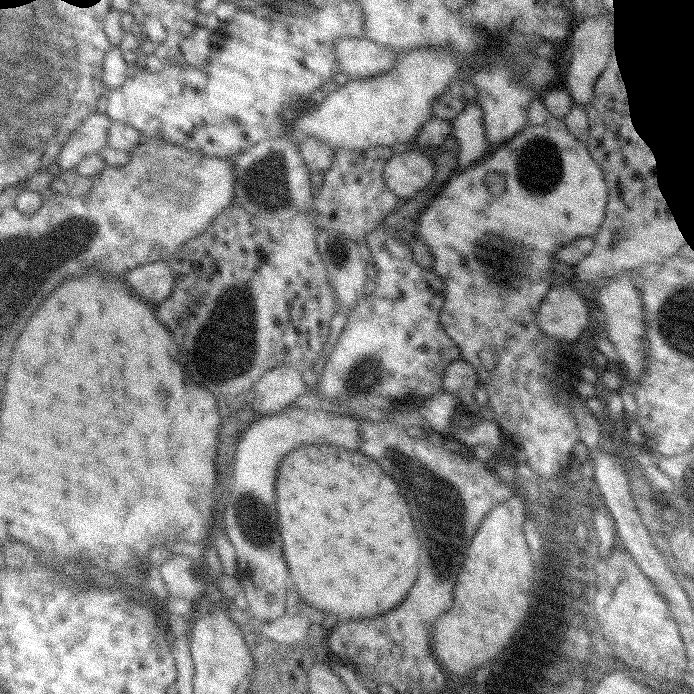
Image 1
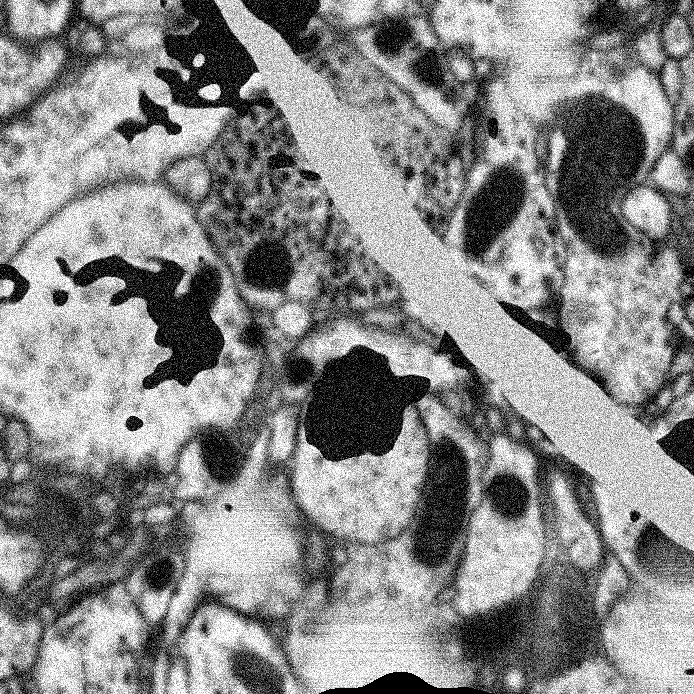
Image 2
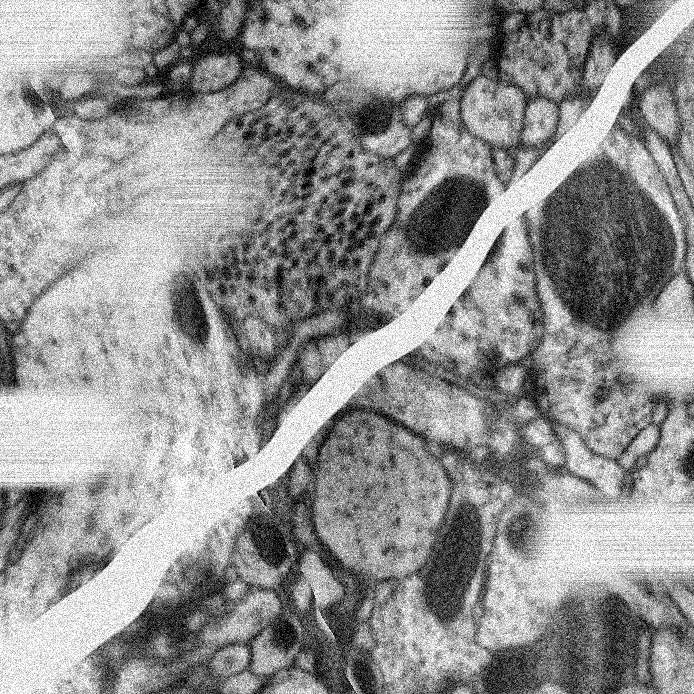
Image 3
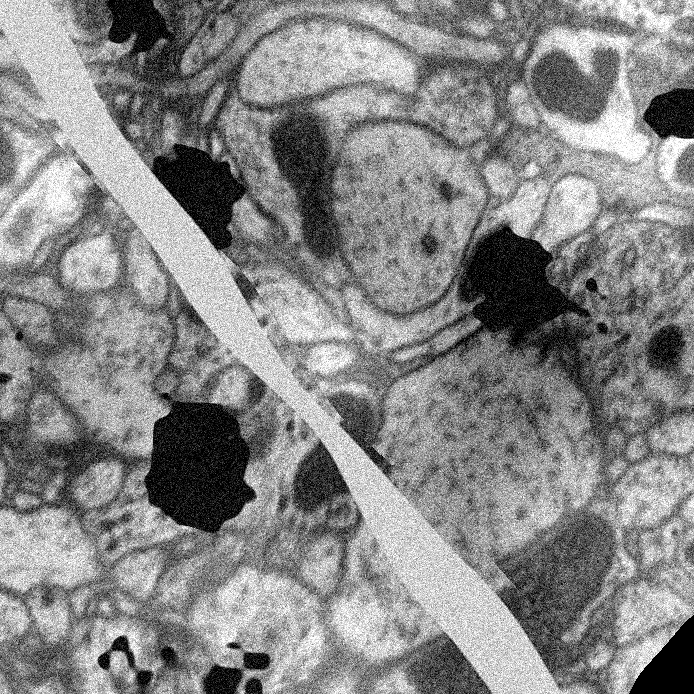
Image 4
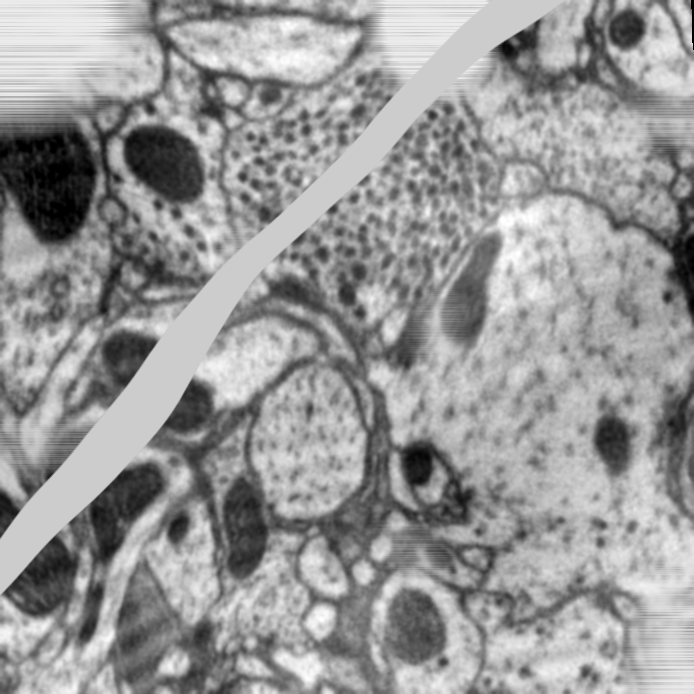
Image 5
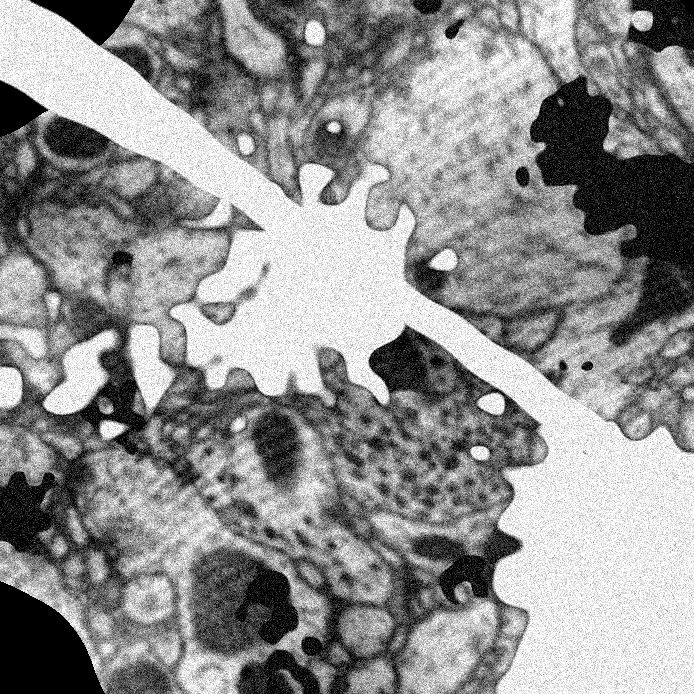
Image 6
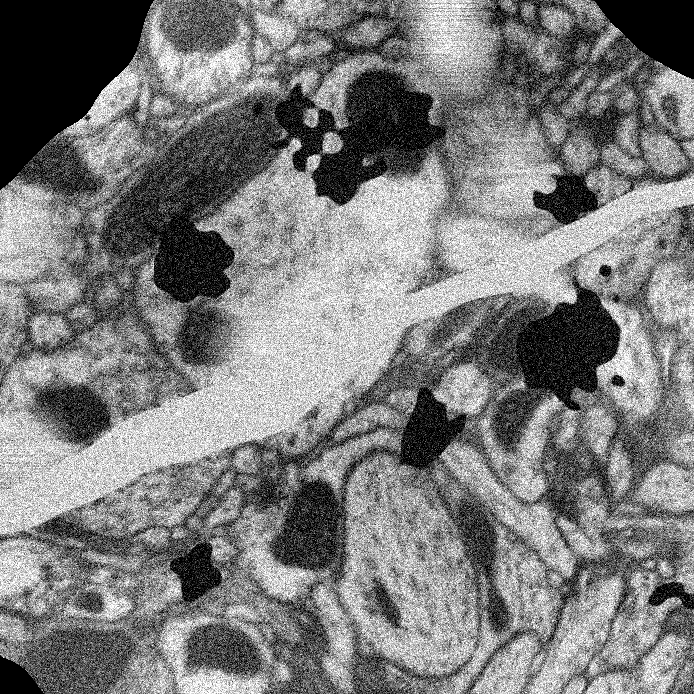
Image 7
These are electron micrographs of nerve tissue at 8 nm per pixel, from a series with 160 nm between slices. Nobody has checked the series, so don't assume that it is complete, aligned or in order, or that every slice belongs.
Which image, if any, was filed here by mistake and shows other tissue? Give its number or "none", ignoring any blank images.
none

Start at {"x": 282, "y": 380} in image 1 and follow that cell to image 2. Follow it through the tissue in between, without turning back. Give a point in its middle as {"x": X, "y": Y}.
{"x": 295, "y": 320}

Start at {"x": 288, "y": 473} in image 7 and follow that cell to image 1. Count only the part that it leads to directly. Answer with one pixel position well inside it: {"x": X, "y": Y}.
{"x": 251, "y": 521}

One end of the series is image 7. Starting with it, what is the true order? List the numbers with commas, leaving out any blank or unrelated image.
7, 4, 1, 6, 2, 3, 5

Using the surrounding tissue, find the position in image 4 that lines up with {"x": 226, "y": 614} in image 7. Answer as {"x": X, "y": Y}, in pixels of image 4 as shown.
{"x": 572, "y": 132}

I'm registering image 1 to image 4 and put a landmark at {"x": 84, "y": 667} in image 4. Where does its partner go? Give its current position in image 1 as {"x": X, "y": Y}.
{"x": 280, "y": 35}

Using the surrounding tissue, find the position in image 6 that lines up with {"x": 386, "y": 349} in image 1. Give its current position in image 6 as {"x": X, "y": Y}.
{"x": 274, "y": 455}

